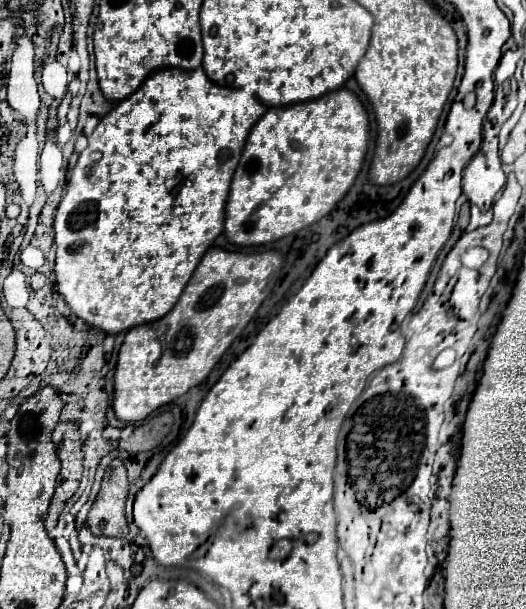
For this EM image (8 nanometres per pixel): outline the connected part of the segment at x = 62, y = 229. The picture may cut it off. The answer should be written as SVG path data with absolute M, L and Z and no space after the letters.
M160 68L152 72L144 84L126 100L118 102L116 108L112 108L100 124L94 128L94 132L88 136L88 145L80 153L80 158L72 170L72 178L66 186L66 194L58 206L56 218L54 218L54 230L56 230L56 284L58 292L64 296L68 308L84 322L90 322L92 326L108 332L118 334L122 330L134 328L138 324L154 322L162 318L172 306L178 302L184 286L188 284L192 272L196 270L198 262L202 260L204 252L212 246L216 236L224 230L224 216L226 216L226 198L230 192L230 180L234 176L234 170L238 166L244 142L248 138L250 128L254 122L266 112L268 108L258 100L258 96L252 96L250 90L240 88L224 88L220 84L212 84L208 76L204 76L202 68L196 70L180 70L180 68Z

